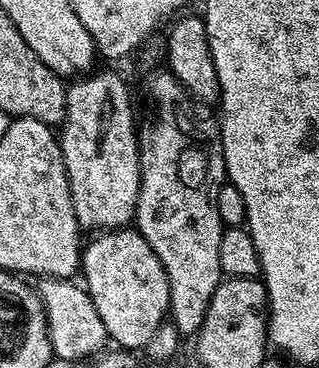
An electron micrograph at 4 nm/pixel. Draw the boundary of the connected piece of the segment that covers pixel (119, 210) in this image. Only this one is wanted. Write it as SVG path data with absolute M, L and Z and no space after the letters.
M96 72L67 86L66 115L58 133L74 215L84 231L131 226L140 194L138 121L132 118L132 97L118 74Z

